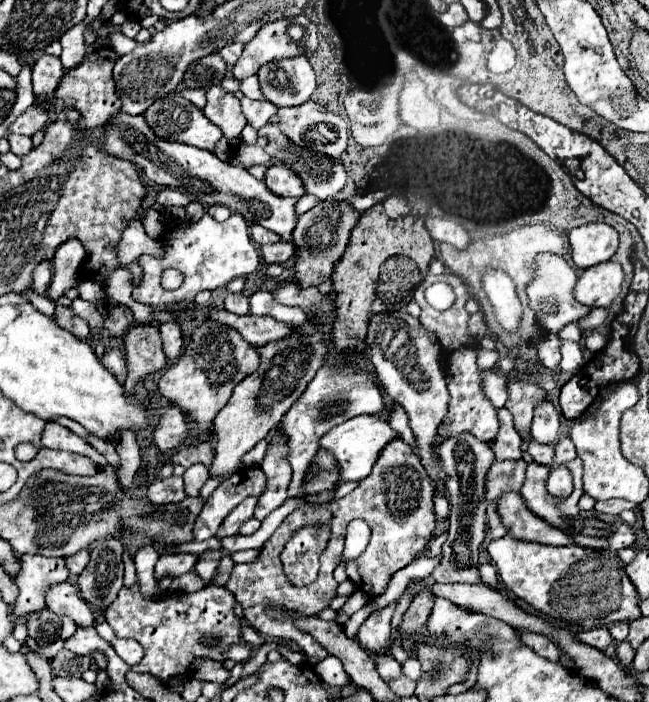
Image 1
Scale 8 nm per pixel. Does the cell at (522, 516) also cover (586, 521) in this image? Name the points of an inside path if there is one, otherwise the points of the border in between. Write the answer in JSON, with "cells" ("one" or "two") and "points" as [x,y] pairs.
{"cells":"two","points":[[520,493],[531,512],[540,516],[549,524],[555,525],[555,528],[560,528],[563,529],[563,532],[570,533],[574,537],[574,545]]}

